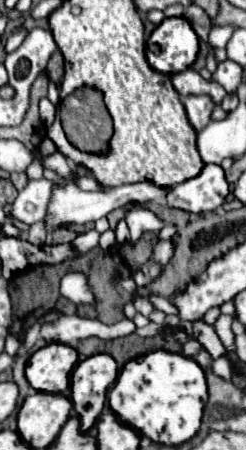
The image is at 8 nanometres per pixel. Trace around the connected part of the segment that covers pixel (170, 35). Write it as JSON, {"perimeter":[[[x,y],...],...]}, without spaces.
{"perimeter":[[[184,17],[164,19],[150,35],[150,43],[158,43],[162,47],[160,55],[148,53],[148,63],[166,75],[176,75],[186,71],[198,55],[200,43],[192,25]]]}

